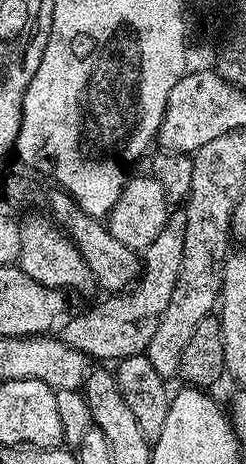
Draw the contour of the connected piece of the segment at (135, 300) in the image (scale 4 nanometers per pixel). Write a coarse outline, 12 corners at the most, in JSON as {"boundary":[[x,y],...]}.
{"boundary":[[184,211],[143,249],[132,287],[60,339],[112,362],[145,354],[179,281]]}

